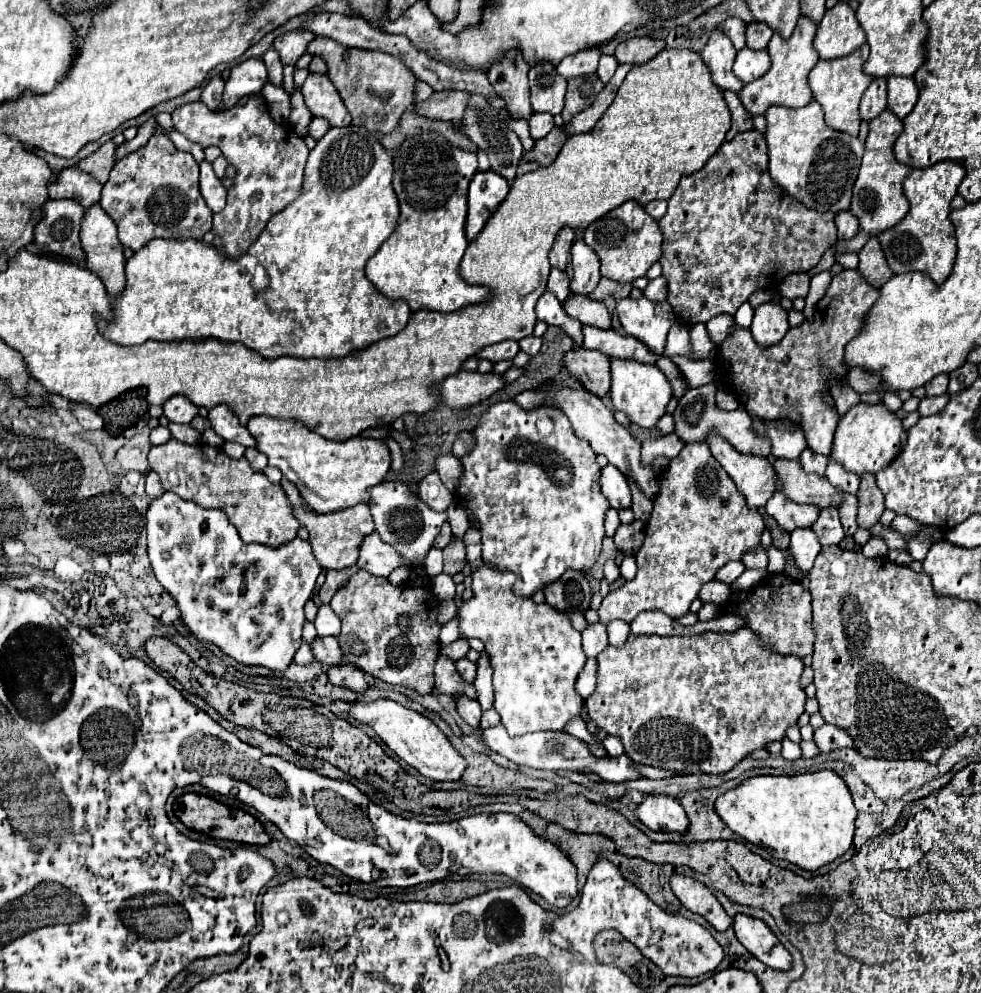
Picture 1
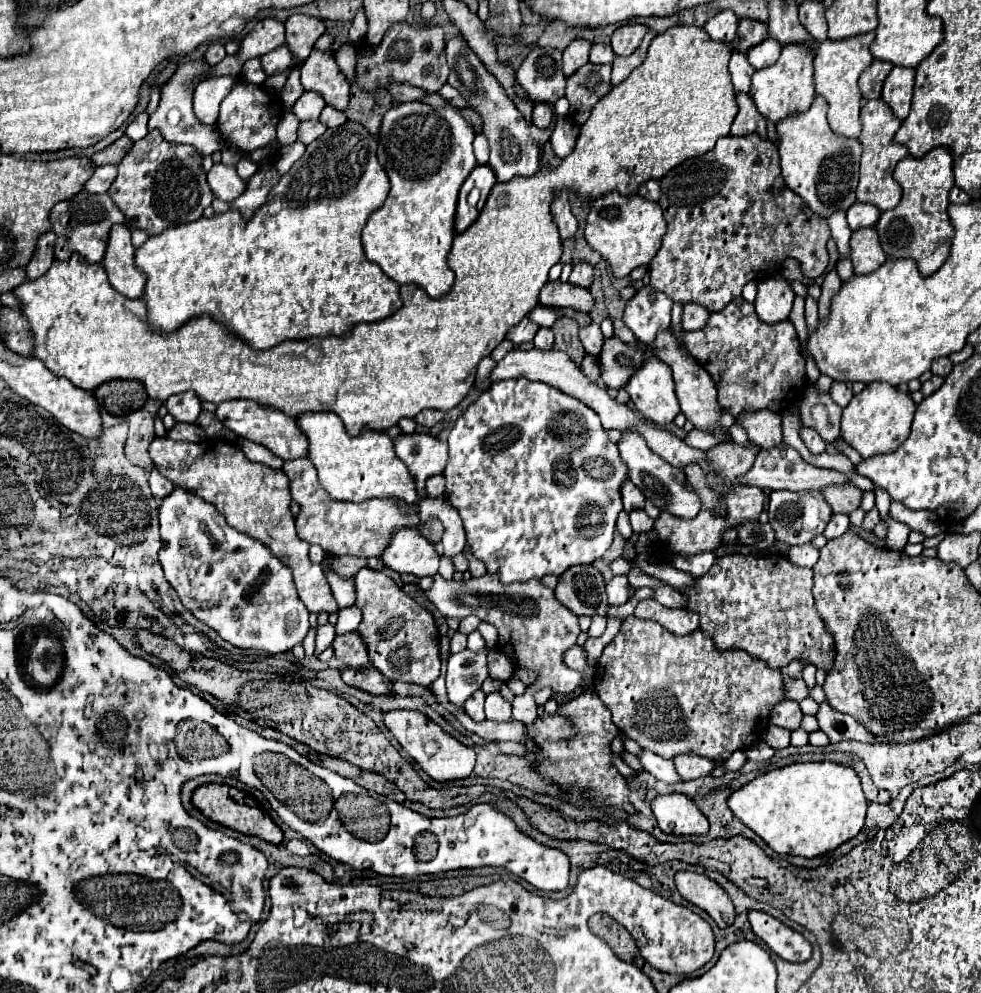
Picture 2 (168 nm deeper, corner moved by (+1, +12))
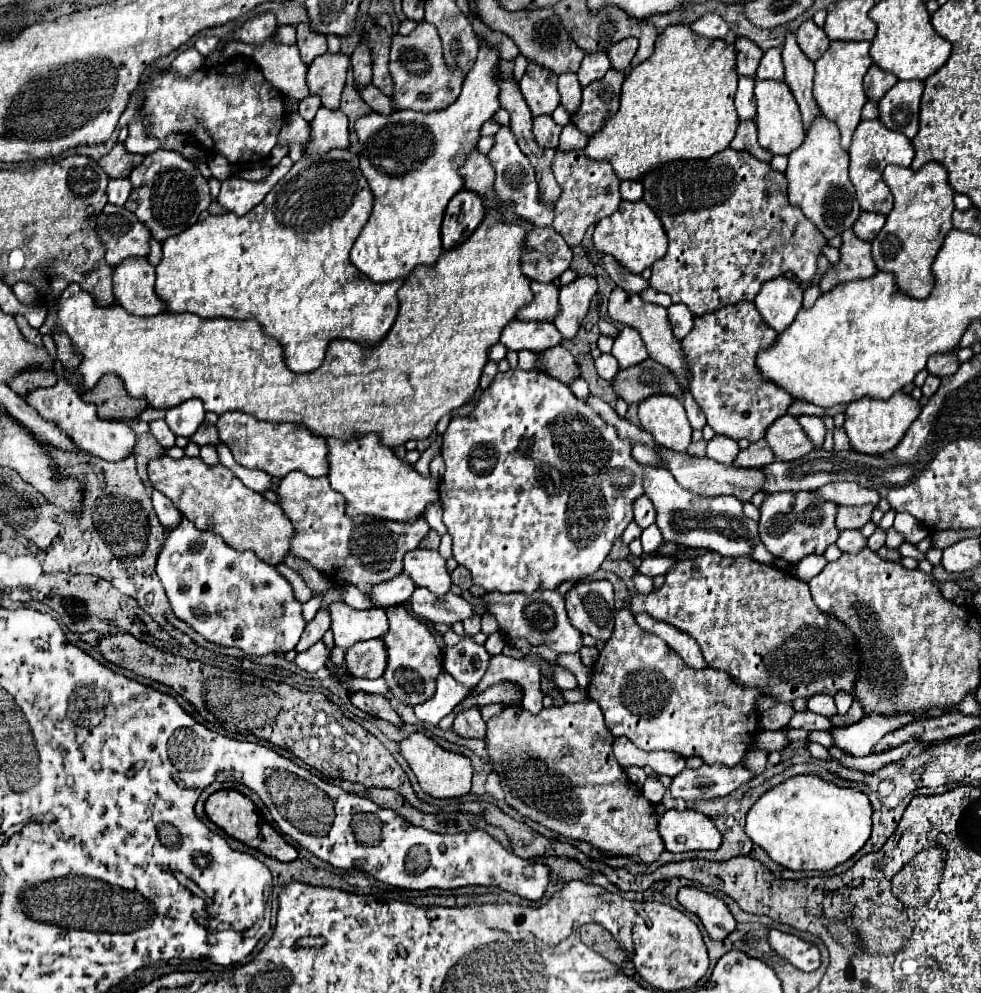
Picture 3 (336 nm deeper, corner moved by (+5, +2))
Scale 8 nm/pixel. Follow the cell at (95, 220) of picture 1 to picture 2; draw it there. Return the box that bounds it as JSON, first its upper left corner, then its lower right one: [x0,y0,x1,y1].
[102,226,146,298]

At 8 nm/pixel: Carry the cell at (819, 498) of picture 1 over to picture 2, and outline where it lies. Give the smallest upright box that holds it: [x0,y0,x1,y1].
[822,484,862,514]

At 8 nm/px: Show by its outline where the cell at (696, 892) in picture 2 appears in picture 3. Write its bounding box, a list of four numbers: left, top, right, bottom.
[678,886,736,940]

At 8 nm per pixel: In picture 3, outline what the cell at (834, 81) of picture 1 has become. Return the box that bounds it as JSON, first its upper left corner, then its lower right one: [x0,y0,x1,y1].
[814,42,872,150]

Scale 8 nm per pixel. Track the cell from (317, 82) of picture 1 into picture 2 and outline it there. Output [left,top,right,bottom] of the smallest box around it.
[300,50,350,110]

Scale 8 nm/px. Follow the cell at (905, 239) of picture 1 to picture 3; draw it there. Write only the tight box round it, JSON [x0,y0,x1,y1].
[872,162,954,298]

